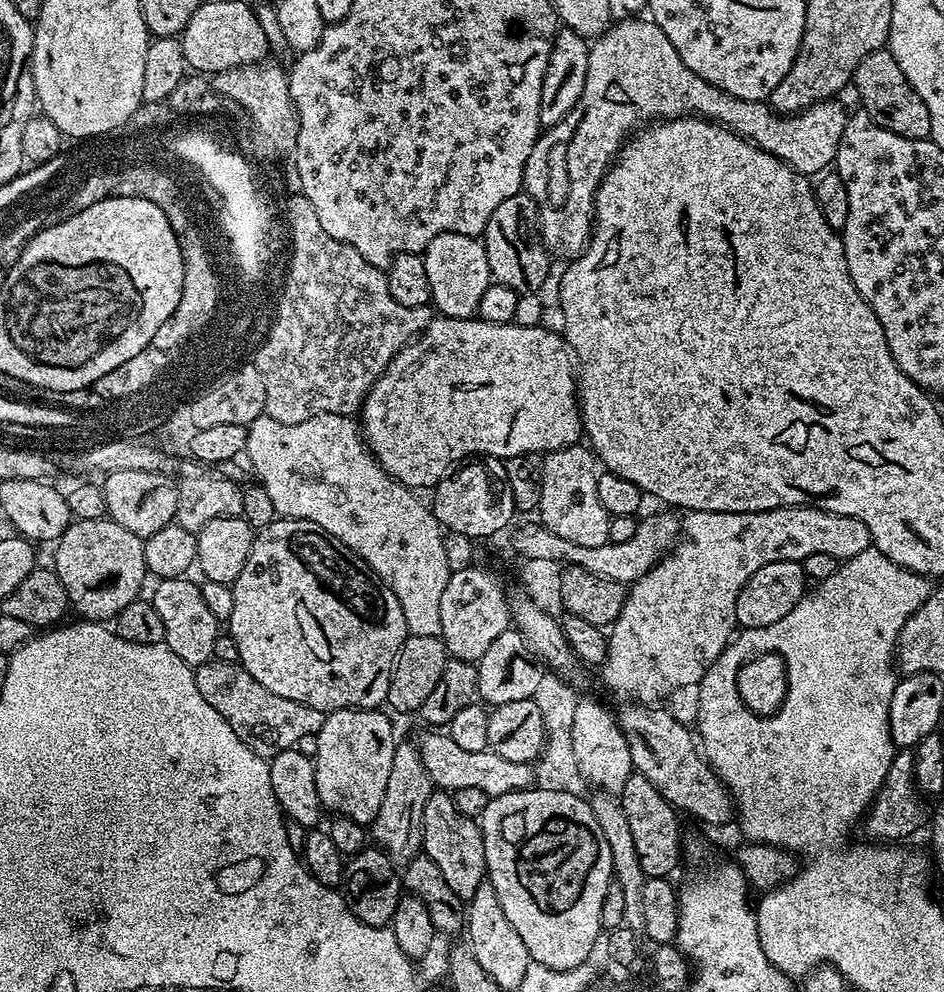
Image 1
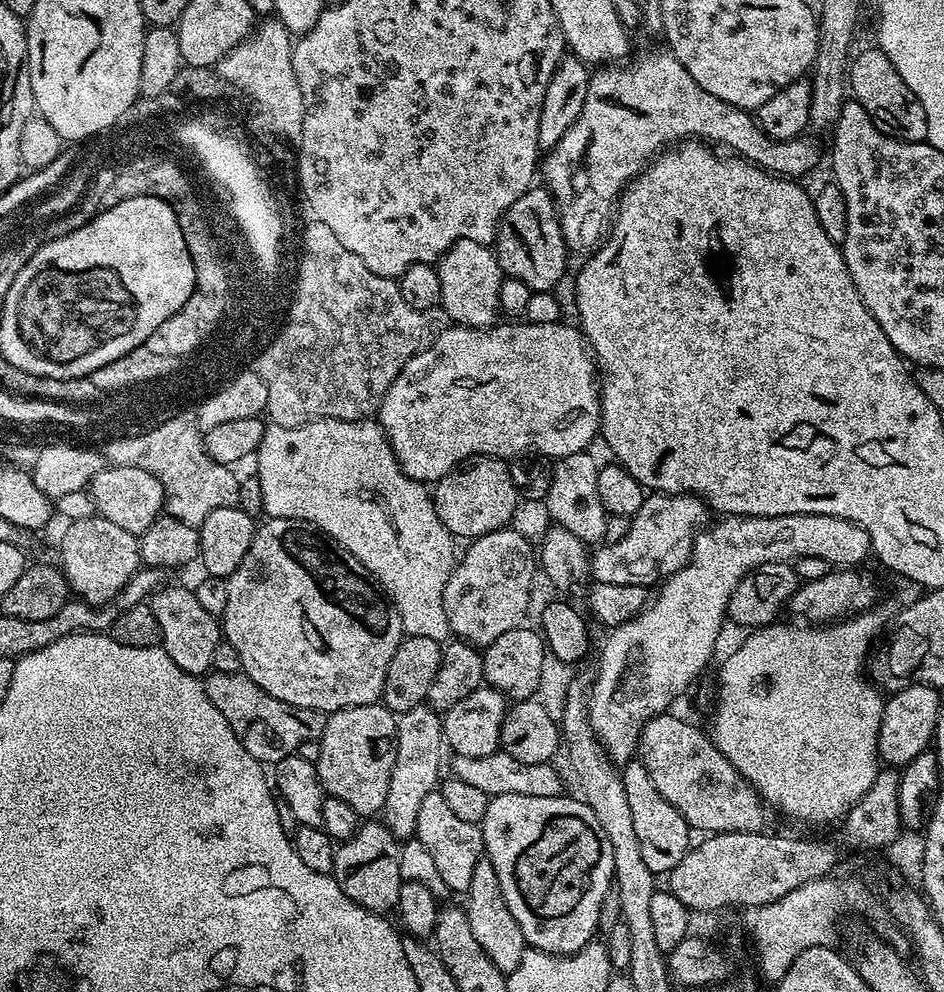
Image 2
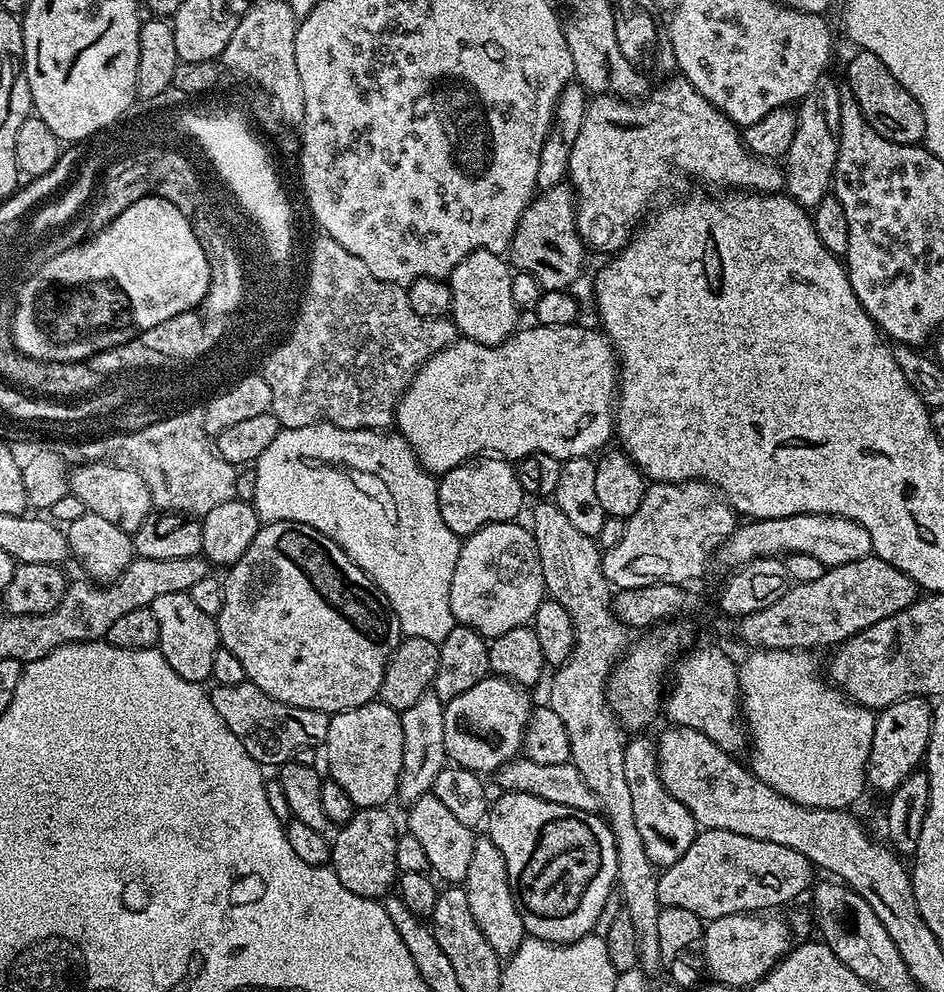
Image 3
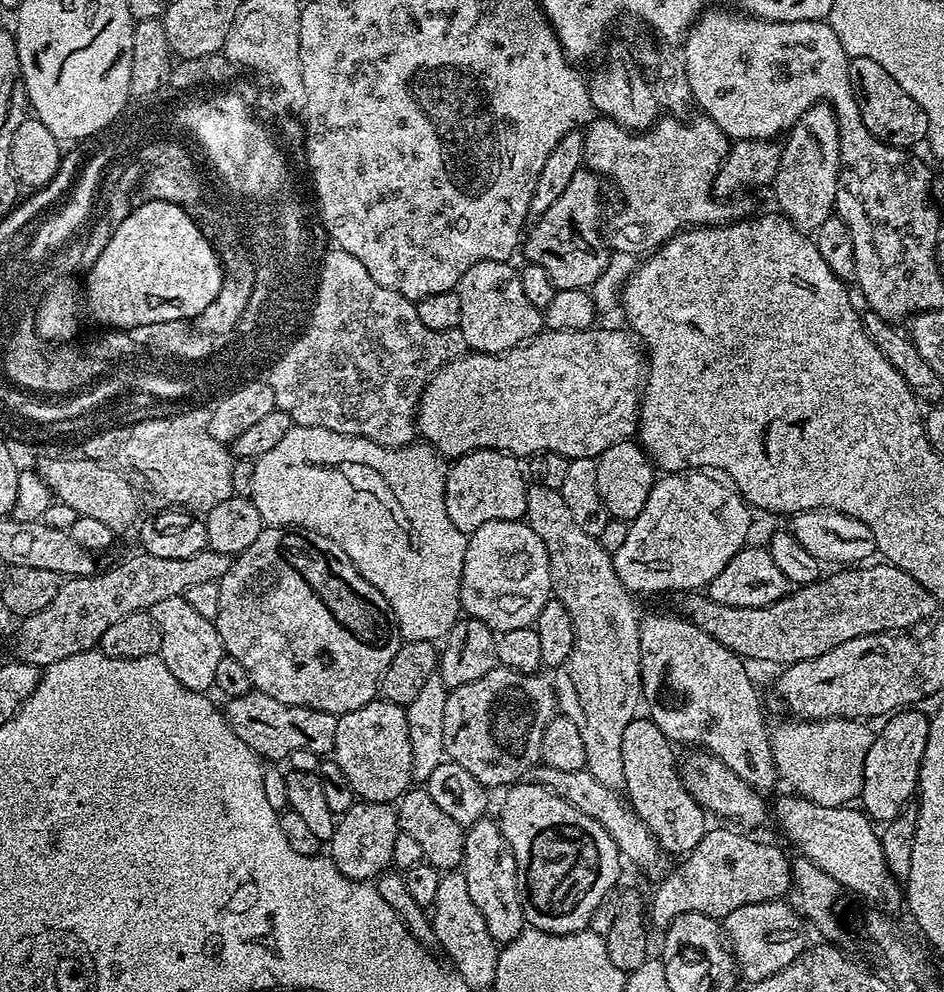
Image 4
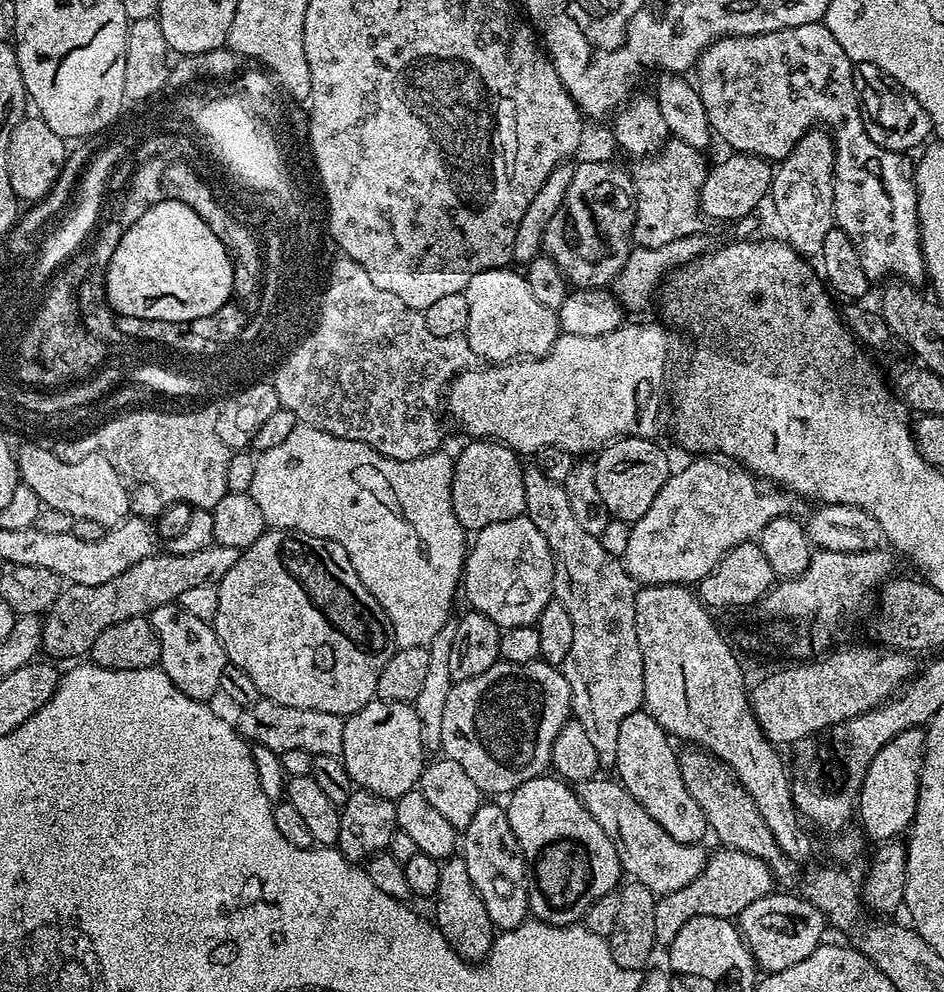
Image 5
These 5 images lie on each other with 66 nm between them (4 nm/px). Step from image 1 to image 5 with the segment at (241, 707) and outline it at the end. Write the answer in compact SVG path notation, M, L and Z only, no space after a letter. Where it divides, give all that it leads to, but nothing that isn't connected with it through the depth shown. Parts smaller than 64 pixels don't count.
M255 700L250 707L239 713L238 731L253 745L261 744L277 754L286 750L306 750L311 756L330 754L343 757L342 734L345 717L335 716L322 710L302 710L294 706L282 706L273 700Z

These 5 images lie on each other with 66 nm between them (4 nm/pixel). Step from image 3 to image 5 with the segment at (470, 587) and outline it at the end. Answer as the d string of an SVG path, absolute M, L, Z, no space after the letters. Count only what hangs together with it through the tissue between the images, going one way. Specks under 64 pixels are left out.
M527 515L510 518L506 522L494 522L480 532L475 533L464 558L464 575L462 577L462 596L468 599L467 607L473 612L486 614L499 626L500 629L513 628L514 626L535 625L536 619L542 610L554 598L552 579L554 566L552 565L552 551L542 538L542 530L530 522Z

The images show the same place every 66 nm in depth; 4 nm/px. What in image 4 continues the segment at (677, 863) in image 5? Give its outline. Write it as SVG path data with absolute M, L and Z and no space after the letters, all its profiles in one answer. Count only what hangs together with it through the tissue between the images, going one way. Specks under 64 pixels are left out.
M537 766L532 769L530 776L535 783L558 794L558 798L570 802L570 806L582 810L582 814L594 818L594 822L598 822L598 826L602 826L602 830L606 830L606 834L614 838L616 849L627 863L629 860L634 867L641 868L646 875L656 876L655 878L663 877L669 871L669 853L664 852L662 846L658 846L654 834L646 830L646 822L638 818L638 814L620 792L602 786L602 782L598 782L598 778L594 778L594 774L590 774L587 768L554 770L547 766Z

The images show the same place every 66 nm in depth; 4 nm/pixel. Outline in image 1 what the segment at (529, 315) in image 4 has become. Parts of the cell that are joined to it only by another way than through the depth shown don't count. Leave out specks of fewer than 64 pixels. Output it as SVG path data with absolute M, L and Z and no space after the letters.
M447 232L430 241L422 255L426 278L430 281L431 307L441 316L473 319L478 313L478 302L482 302L482 294L486 294L488 287L494 283L483 243L475 236Z

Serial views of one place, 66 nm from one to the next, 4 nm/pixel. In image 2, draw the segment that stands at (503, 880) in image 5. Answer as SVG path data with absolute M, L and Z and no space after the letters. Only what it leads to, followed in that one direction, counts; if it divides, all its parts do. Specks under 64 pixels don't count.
M482 858L474 868L473 881L468 887L466 899L468 899L466 911L470 930L478 946L486 950L490 962L494 962L494 966L498 966L500 972L511 974L514 970L518 970L526 951L524 935L518 922L514 922L514 914L510 914L506 906L506 898L502 898L502 886L498 886L498 874L494 872L494 866L487 858Z

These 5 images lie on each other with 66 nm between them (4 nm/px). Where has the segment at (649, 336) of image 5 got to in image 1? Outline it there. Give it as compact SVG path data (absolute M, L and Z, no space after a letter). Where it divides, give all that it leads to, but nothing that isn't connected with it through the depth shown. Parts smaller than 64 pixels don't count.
M437 315L428 324L428 327L424 329L423 333L416 337L411 344L405 344L401 352L398 353L396 357L390 362L388 369L381 374L378 379L374 382L374 386L369 390L368 396L364 400L364 406L360 409L358 413L359 423L362 425L362 435L365 444L368 446L369 452L372 453L376 458L376 463L382 466L382 470L386 470L386 474L390 474L398 482L402 482L408 488L413 490L421 490L420 488L425 488L425 490L431 489L437 484L437 482L447 476L453 468L457 467L461 462L476 457L481 456L495 456L497 458L507 458L510 456L524 456L528 452L535 452L537 454L547 454L558 450L559 448L569 448L572 444L581 443L582 433L584 430L584 424L580 420L580 402L578 399L578 368L574 363L573 353L568 347L568 341L564 339L563 335L559 331L551 332L547 326L541 326L539 328L527 328L526 326L518 326L515 322L511 324L495 324L494 322L486 322L485 320L479 318L473 318L470 320L459 320L458 318L450 318L449 316Z

